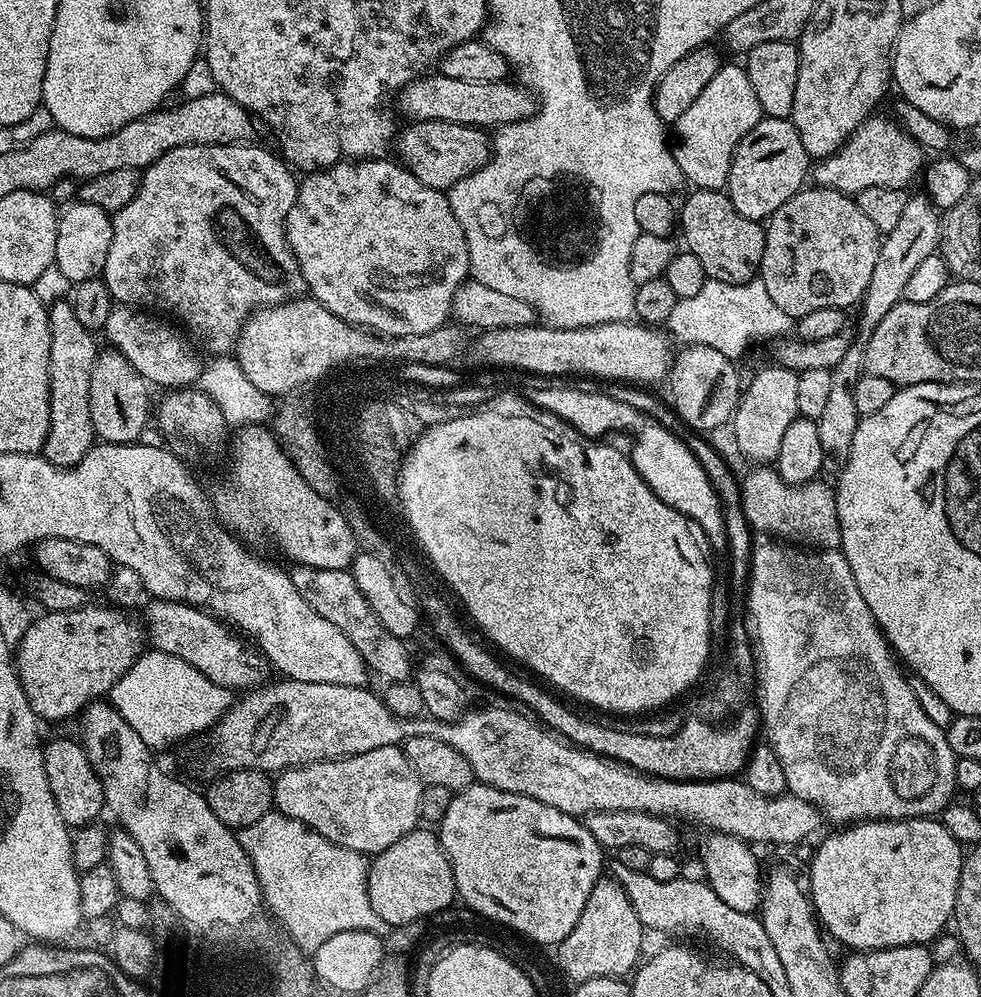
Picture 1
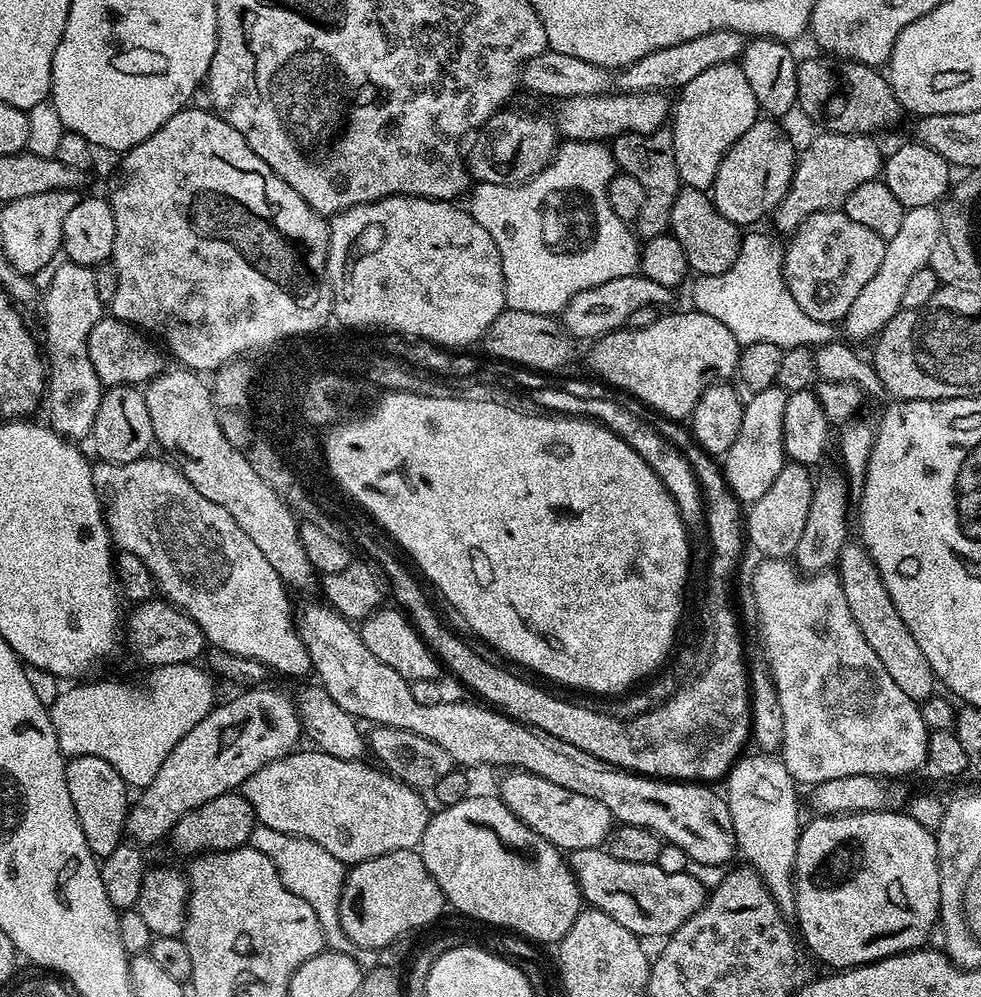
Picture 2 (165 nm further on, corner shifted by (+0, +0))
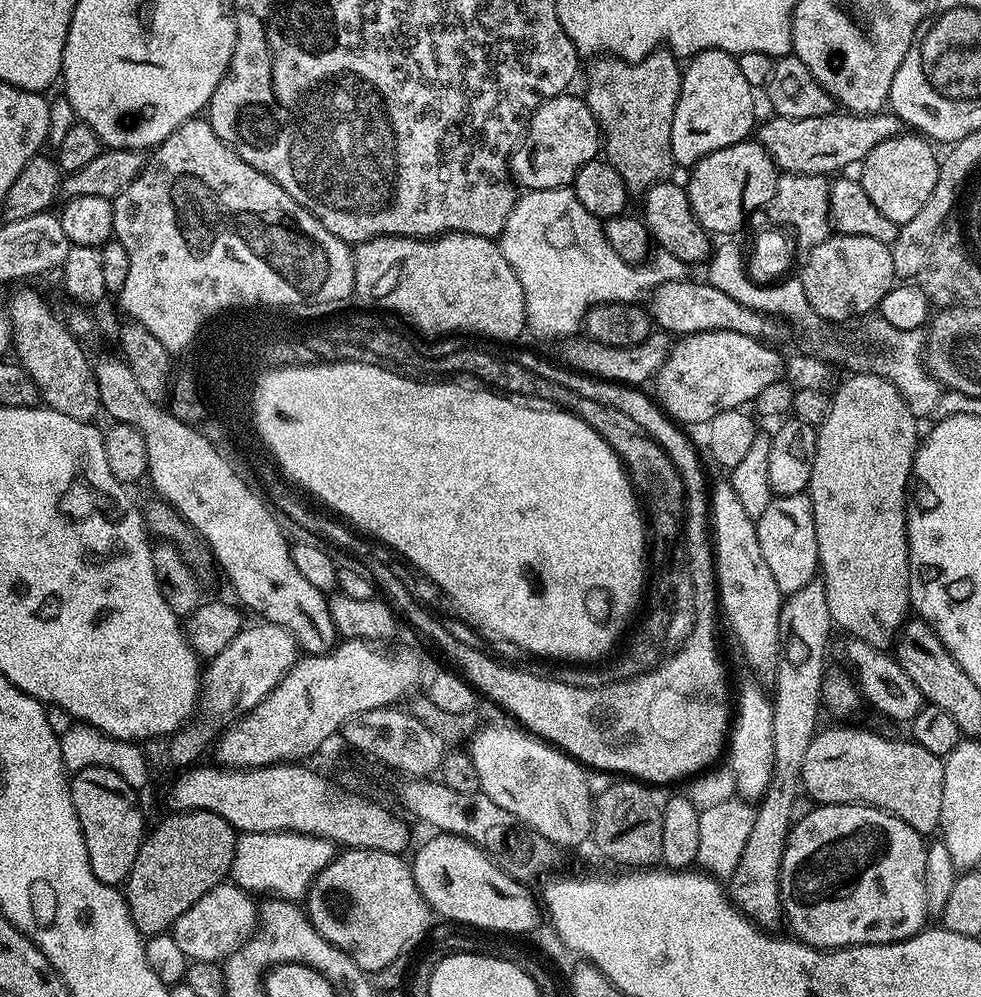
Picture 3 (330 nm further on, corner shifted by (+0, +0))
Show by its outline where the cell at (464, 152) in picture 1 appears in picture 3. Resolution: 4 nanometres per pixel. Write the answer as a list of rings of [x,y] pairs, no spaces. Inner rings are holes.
[[[572,95],[552,96],[533,110],[522,146],[517,147],[510,161],[512,179],[521,189],[537,192],[571,185],[578,170],[601,155],[600,121],[594,118],[583,95]]]

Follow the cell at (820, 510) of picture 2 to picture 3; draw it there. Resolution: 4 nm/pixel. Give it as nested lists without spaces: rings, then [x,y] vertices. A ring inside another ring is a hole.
[[[819,579],[811,580],[802,590],[787,597],[780,605],[780,657],[776,667],[776,675],[771,677],[770,699],[774,714],[774,770],[768,783],[768,789],[756,808],[754,830],[750,830],[750,838],[746,840],[746,850],[742,850],[742,858],[738,858],[738,866],[734,874],[726,881],[726,891],[733,904],[744,915],[765,930],[776,930],[782,924],[784,907],[780,904],[780,867],[782,854],[788,841],[788,833],[794,823],[792,807],[796,804],[796,795],[802,792],[800,775],[802,761],[806,758],[806,746],[816,736],[818,725],[816,719],[822,713],[822,687],[826,679],[824,672],[824,654],[828,650],[828,635],[834,632],[830,606],[826,606],[826,590]]]

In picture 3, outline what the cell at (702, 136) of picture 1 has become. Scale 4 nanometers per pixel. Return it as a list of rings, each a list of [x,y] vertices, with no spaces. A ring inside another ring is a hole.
[[[707,48],[691,57],[682,72],[674,126],[670,126],[673,161],[677,165],[691,166],[706,158],[706,154],[714,154],[714,150],[749,139],[758,124],[756,100],[752,92],[754,86],[746,82],[740,61],[733,53]]]

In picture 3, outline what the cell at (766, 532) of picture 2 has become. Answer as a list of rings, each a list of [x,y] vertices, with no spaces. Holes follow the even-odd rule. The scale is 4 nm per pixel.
[[[804,492],[773,495],[766,510],[762,510],[755,522],[762,558],[766,558],[766,566],[770,566],[770,574],[774,574],[774,582],[778,582],[780,593],[785,597],[792,596],[802,590],[802,586],[817,579],[820,563],[818,534],[814,530],[814,506],[810,497]]]

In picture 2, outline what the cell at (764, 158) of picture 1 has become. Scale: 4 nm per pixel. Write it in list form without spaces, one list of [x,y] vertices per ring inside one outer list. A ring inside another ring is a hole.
[[[760,118],[734,146],[722,158],[722,166],[718,166],[718,174],[714,178],[710,189],[710,195],[714,206],[722,214],[722,218],[730,218],[737,226],[756,226],[764,215],[775,213],[776,207],[782,202],[786,190],[792,181],[792,175],[796,169],[798,148],[792,145],[792,140],[779,128],[777,121],[772,118]]]

